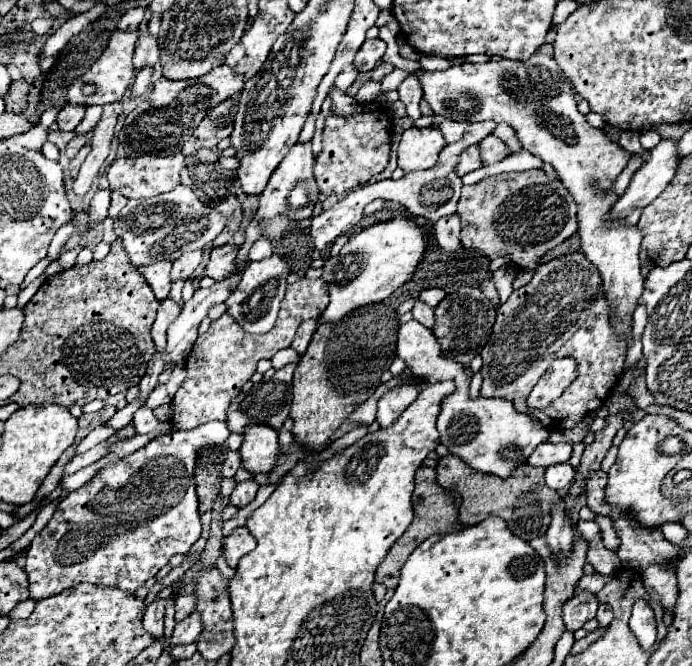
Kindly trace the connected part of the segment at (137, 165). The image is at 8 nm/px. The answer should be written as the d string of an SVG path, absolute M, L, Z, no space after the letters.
M171 154L171 156L139 156L139 158L119 158L115 160L109 170L107 178L111 184L111 190L121 192L127 198L153 198L163 192L171 192L179 186L179 174L185 156L183 154Z

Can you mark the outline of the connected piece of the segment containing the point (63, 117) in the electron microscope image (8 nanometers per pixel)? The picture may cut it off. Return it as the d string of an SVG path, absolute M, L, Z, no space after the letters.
M65 104L57 114L57 126L61 132L73 132L75 126L83 120L85 108L79 104Z

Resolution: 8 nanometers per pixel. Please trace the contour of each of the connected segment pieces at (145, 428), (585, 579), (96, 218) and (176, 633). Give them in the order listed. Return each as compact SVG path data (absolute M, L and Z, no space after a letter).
M139 408L135 412L133 424L135 424L137 434L149 434L149 432L153 432L159 426L159 420L155 418L155 414L153 414L151 408Z
M583 574L583 576L579 578L579 582L577 582L577 590L589 590L589 592L597 594L597 592L605 586L607 580L609 580L609 578L603 576L603 574L591 574L591 576Z
M97 190L97 194L93 196L91 206L89 206L89 224L87 224L89 230L107 218L107 208L111 202L109 194L111 194L109 190Z
M193 612L193 614L187 616L183 622L177 622L177 624L175 624L175 630L173 630L173 636L171 636L171 646L195 642L195 640L199 638L201 630L203 630L201 614Z

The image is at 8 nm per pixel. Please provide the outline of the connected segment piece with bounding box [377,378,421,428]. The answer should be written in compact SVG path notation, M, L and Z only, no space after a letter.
M401 378L401 382L387 390L381 400L379 400L379 408L377 408L377 422L381 424L381 428L389 428L403 412L405 408L419 396L421 388L413 386L413 382L409 382L409 378Z

